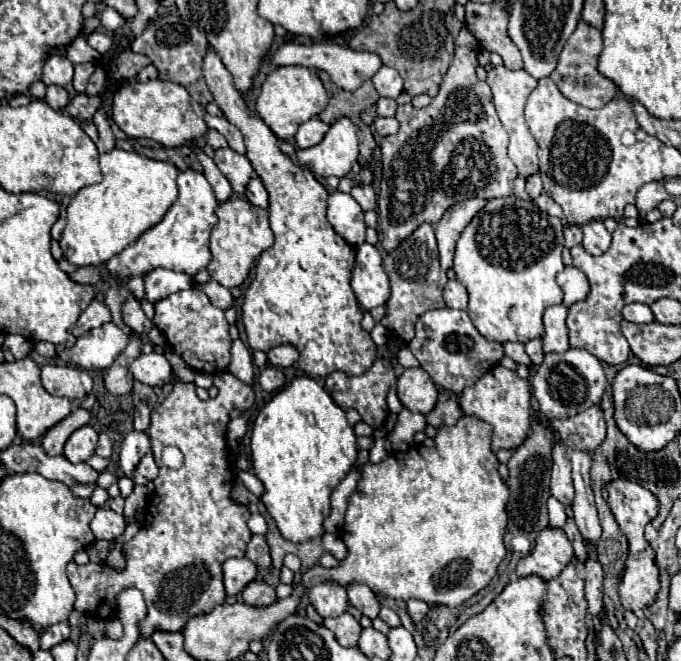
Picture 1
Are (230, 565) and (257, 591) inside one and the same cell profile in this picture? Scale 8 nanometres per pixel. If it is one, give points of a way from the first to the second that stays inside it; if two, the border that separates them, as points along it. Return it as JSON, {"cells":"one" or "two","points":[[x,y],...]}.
{"cells":"two","points":[[240,597],[243,593],[243,590],[247,587],[247,584],[250,584],[251,582],[254,582],[256,579],[259,578]]}

